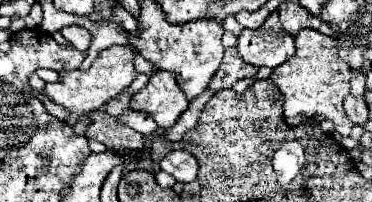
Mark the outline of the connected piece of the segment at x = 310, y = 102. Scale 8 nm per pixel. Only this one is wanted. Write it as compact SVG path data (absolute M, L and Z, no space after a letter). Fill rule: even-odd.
M305 28L295 36L295 46L297 46L295 56L283 62L281 66L273 68L269 76L269 80L283 94L285 122L289 126L297 126L307 118L313 118L317 122L331 120L341 136L349 136L353 122L349 122L349 116L343 110L343 98L349 94L351 70L347 62L343 62L337 54L337 38L323 36L317 30Z

